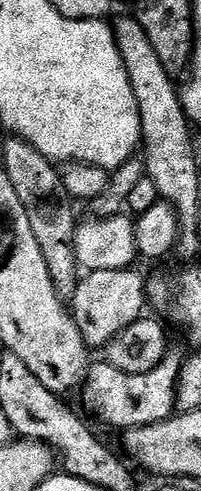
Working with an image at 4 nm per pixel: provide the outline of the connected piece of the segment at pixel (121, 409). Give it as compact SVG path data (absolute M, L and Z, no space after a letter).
M169 351L165 355L165 359L157 366L153 367L153 371L149 371L145 375L133 375L127 377L124 373L118 373L112 365L106 363L100 364L99 373L92 372L88 376L85 384L82 386L81 394L87 400L87 405L104 421L107 425L112 425L118 431L126 431L128 429L136 429L137 427L145 427L153 423L161 423L167 421L176 412L175 408L175 388L177 387L177 379L184 363L182 356L178 357L175 351Z

